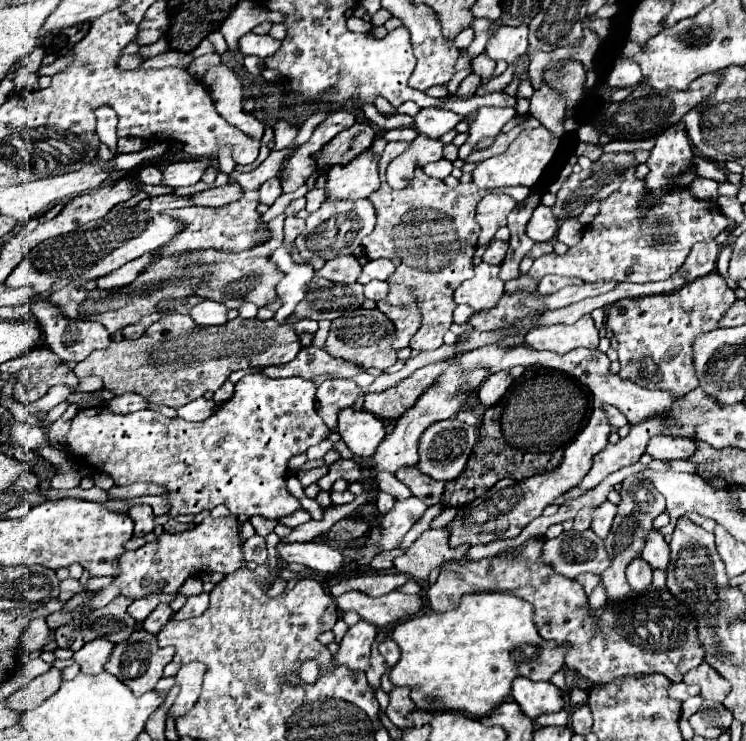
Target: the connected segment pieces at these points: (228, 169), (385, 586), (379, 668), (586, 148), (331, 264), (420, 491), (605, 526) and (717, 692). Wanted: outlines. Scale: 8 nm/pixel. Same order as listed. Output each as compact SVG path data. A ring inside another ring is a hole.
M222 148L222 150L218 152L218 156L220 156L220 172L226 172L226 174L228 174L228 182L234 182L230 174L234 172L236 164L234 164L234 160L230 158L230 148Z
M386 572L386 574L368 574L368 576L354 576L354 578L346 578L346 580L340 580L338 584L334 584L330 592L332 592L334 598L338 598L344 592L350 592L350 590L360 590L360 592L364 592L368 596L382 596L382 594L394 592L396 588L406 584L406 580L408 580L406 574L390 574L390 572Z
M378 642L374 644L374 650L372 650L372 666L370 666L370 670L366 672L366 676L368 676L368 684L372 686L372 688L378 688L380 686L380 678L386 674L386 660L384 660L384 656L376 650L378 648Z
M578 142L574 154L576 154L576 156L586 156L586 158L590 158L592 162L596 162L596 160L602 156L602 148L600 148L600 146L594 146L594 144L588 144L588 142Z
M338 256L328 260L322 270L318 270L320 278L332 280L336 284L354 284L362 272L356 256Z
M400 468L396 478L400 482L404 482L414 496L418 496L426 506L434 506L440 502L442 498L442 492L444 492L444 486L442 482L438 480L432 480L430 476L424 476L418 472L418 468Z
M606 500L606 502L600 504L598 508L594 508L594 520L592 520L592 524L590 524L590 530L594 530L596 536L604 540L604 538L608 536L608 532L610 532L614 514L616 514L616 506Z
M706 662L686 672L684 684L698 684L702 688L704 700L712 700L712 702L724 702L726 692L730 692L726 680L722 680L722 676L718 676L718 672L714 672L714 668L710 668Z

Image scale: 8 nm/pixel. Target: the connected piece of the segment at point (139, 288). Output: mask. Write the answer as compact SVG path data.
M280 214L268 223L271 239L256 246L252 250L244 252L190 252L188 258L182 260L158 260L146 268L132 284L112 290L86 290L86 288L62 288L56 290L50 300L60 306L60 310L68 318L76 320L92 320L106 326L110 334L140 322L140 318L158 312L158 304L162 300L174 300L182 296L198 296L208 298L214 302L222 302L228 308L240 308L244 302L254 302L256 306L268 306L276 300L276 284L282 280L282 272L278 272L278 266L270 260L270 252L274 252L284 240L284 221L286 215Z

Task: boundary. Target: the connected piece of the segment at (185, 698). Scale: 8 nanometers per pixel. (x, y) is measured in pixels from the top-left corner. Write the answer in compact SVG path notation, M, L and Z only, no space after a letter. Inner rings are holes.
M190 662L180 668L180 672L176 674L176 684L180 684L180 694L174 706L168 710L168 716L178 718L192 710L192 706L200 696L204 674L206 674L206 664L202 662Z

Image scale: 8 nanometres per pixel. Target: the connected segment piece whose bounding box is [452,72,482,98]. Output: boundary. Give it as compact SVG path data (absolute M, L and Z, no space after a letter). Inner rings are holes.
M472 72L462 80L458 90L452 94L452 98L472 98L472 96L476 96L476 90L480 84L482 84L482 78Z

